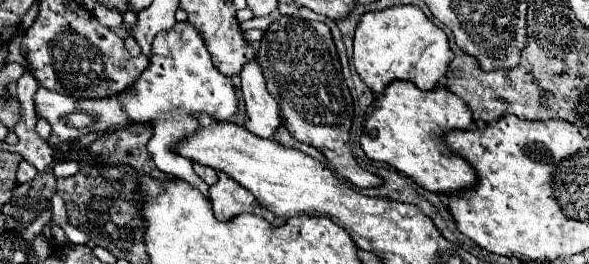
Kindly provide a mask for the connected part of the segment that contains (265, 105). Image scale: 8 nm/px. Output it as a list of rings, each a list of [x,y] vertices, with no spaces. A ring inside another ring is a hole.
[[[248,62],[240,74],[242,94],[246,104],[246,128],[260,136],[272,138],[280,126],[280,108],[278,102],[268,94],[264,76],[256,62]]]

